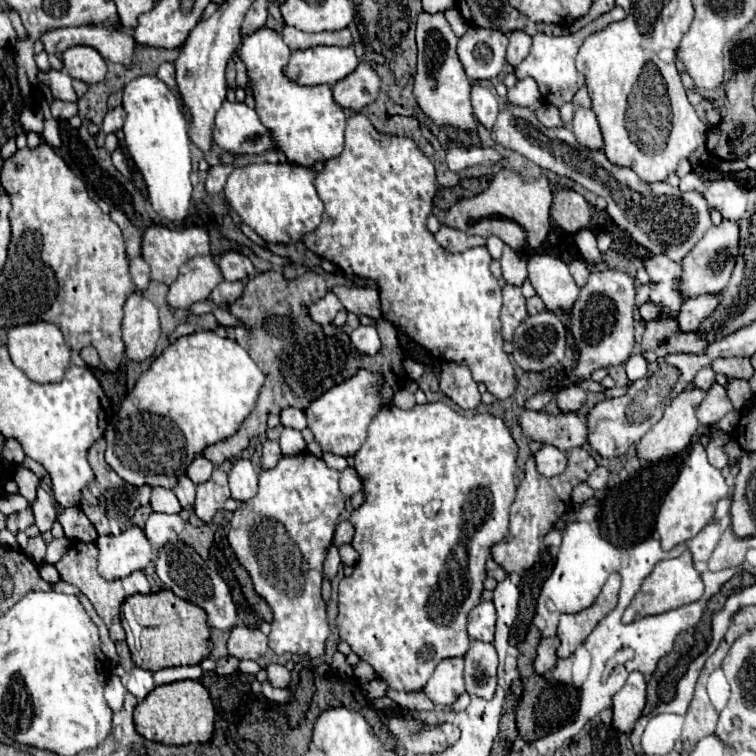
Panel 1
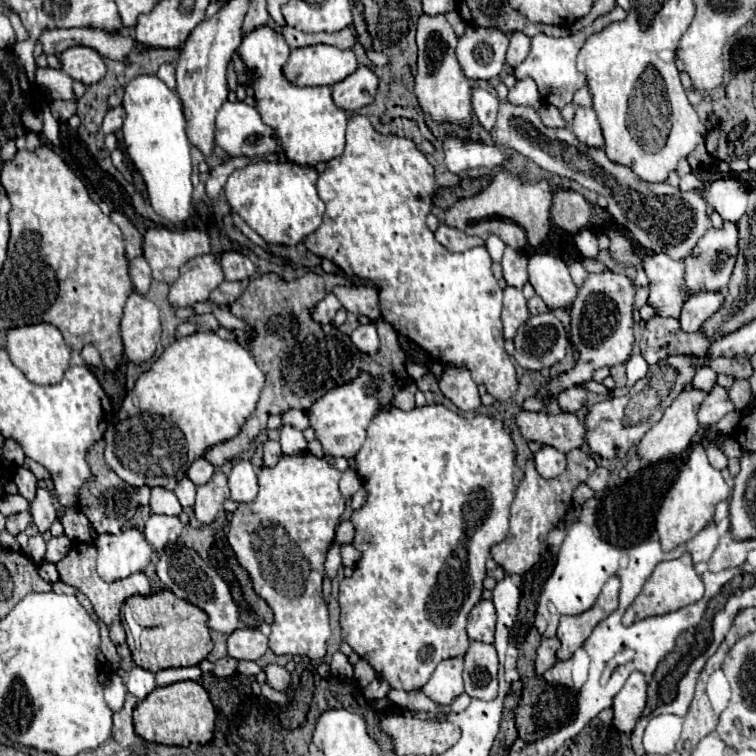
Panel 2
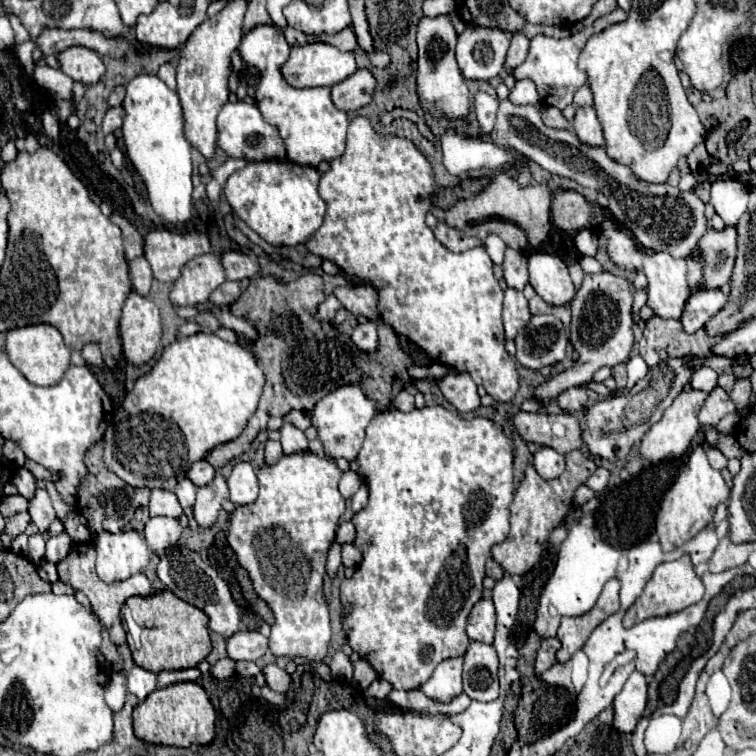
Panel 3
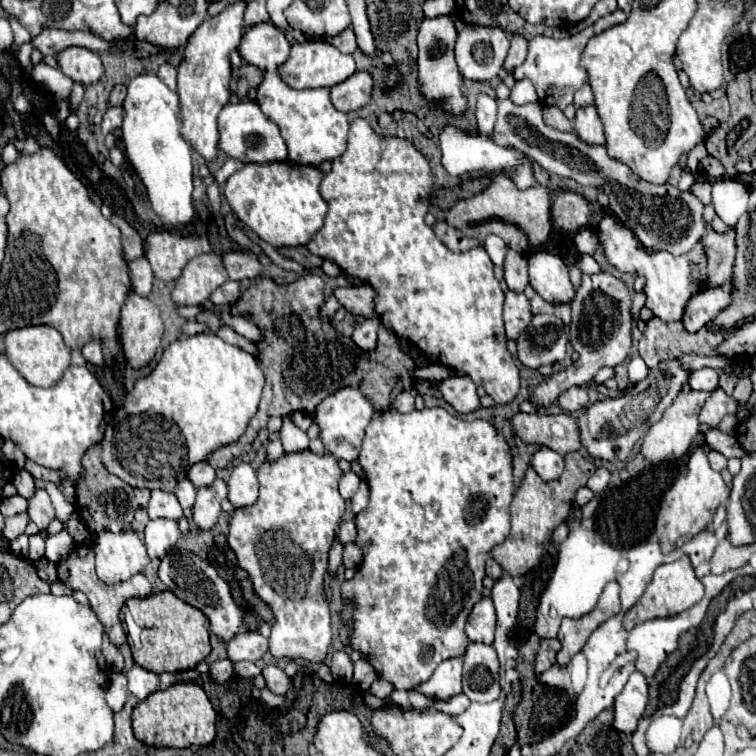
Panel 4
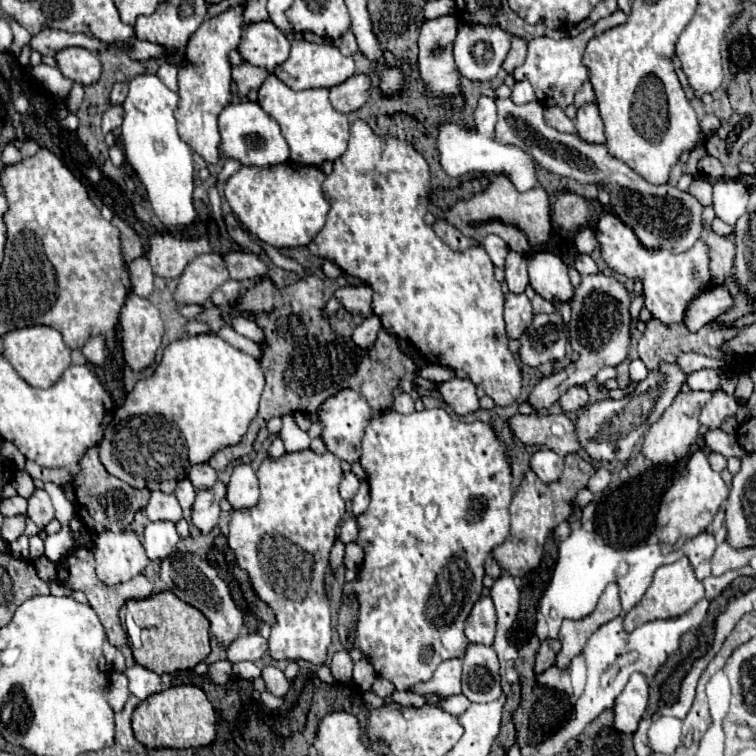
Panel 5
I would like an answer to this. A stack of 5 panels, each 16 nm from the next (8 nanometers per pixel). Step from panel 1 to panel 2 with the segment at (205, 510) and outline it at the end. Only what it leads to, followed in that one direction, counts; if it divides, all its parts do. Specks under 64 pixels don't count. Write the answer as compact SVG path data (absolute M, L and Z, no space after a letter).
M216 468L212 480L198 486L198 492L196 492L194 514L200 520L200 524L204 524L204 526L212 524L228 496L230 496L230 490L228 490L226 474L220 468Z

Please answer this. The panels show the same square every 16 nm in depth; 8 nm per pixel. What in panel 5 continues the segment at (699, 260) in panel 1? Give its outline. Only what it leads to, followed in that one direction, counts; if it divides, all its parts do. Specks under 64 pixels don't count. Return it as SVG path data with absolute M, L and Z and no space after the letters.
M706 232L704 242L708 244L708 250L712 252L712 288L722 286L728 276L732 276L732 266L734 266L734 234L720 236L716 232Z

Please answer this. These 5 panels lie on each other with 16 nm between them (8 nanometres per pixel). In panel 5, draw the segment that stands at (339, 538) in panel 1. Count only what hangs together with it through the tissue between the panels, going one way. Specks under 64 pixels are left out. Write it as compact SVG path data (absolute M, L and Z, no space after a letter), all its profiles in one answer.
M354 518L342 522L342 526L340 526L340 536L338 536L338 538L340 538L344 544L356 542L356 538L358 538L358 524L356 524Z

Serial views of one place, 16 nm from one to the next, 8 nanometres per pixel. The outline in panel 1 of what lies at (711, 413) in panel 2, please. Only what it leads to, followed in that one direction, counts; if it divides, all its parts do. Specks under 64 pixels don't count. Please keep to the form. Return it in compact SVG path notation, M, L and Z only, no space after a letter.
M714 382L708 390L700 406L696 408L696 418L702 426L714 426L722 416L726 416L732 410L732 402L726 396L726 388Z

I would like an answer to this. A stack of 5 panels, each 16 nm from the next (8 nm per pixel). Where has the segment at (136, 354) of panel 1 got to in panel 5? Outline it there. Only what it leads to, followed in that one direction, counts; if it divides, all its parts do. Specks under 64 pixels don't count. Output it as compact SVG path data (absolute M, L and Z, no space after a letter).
M130 292L122 308L120 328L126 364L138 372L154 362L164 328L158 308L148 298L138 298Z

